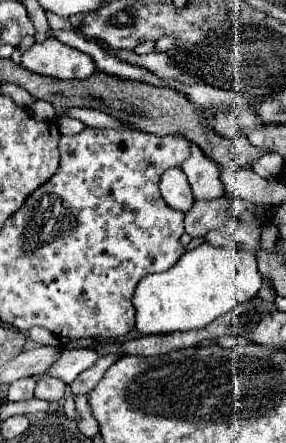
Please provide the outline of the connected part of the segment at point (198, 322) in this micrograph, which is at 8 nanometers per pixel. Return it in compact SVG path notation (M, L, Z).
M202 243L200 247L186 251L178 263L164 273L150 273L138 283L134 293L136 329L144 335L158 335L206 327L216 317L252 299L262 281L252 251Z

